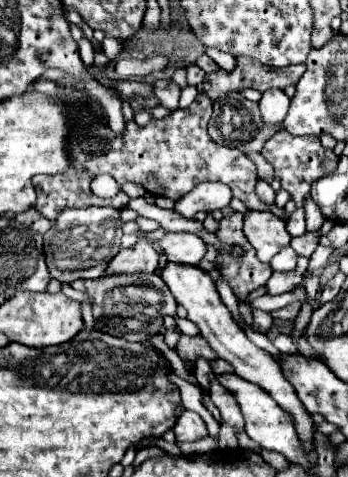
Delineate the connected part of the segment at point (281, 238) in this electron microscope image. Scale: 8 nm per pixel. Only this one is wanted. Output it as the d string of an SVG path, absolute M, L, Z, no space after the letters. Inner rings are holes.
M250 211L244 217L244 235L262 263L270 263L270 259L282 247L288 247L292 239L290 233L286 233L284 219L270 211Z

